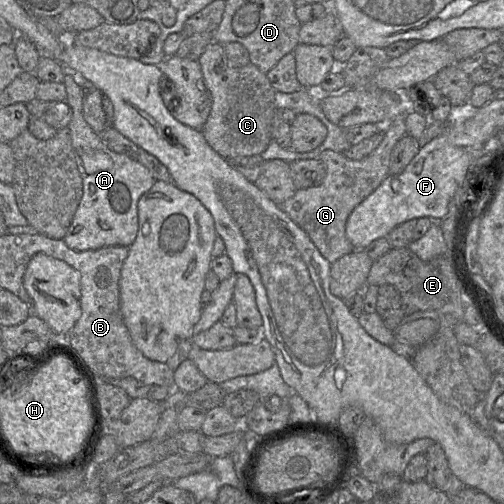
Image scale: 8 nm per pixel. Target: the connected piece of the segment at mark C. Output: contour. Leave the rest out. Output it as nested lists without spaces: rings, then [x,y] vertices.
[[[214,41],[197,61],[212,100],[210,114],[201,129],[207,143],[225,159],[260,155],[271,141],[271,125],[276,110],[276,91],[267,74],[251,62],[242,67],[231,65],[223,45]]]

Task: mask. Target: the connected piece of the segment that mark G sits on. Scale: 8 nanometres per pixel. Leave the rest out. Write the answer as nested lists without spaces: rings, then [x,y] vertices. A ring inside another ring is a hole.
[[[403,107],[402,111],[398,111],[394,118],[383,125],[383,141],[370,155],[361,160],[349,159],[343,153],[333,150],[321,152],[317,159],[321,160],[326,166],[326,176],[322,183],[315,187],[297,189],[291,198],[279,205],[290,219],[306,232],[322,256],[331,264],[355,250],[345,233],[347,219],[354,208],[373,193],[388,175],[391,175],[390,159],[392,150],[397,142],[407,134],[405,123],[407,111],[410,111],[409,107]]]

